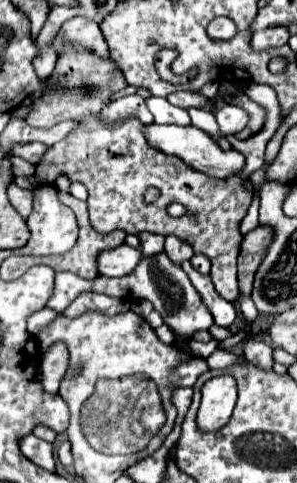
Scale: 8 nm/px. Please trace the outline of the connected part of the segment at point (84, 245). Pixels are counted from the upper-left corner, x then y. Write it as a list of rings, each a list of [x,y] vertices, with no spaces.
[[[59,192],[59,198],[69,204],[69,208],[75,212],[79,227],[78,240],[75,244],[75,264],[69,264],[69,258],[65,258],[65,264],[59,264],[57,272],[69,271],[81,274],[83,278],[95,278],[97,276],[97,254],[105,248],[115,248],[125,242],[125,232],[111,232],[111,234],[101,234],[91,228],[89,224],[89,214],[87,214],[87,204],[73,198],[71,194]]]

